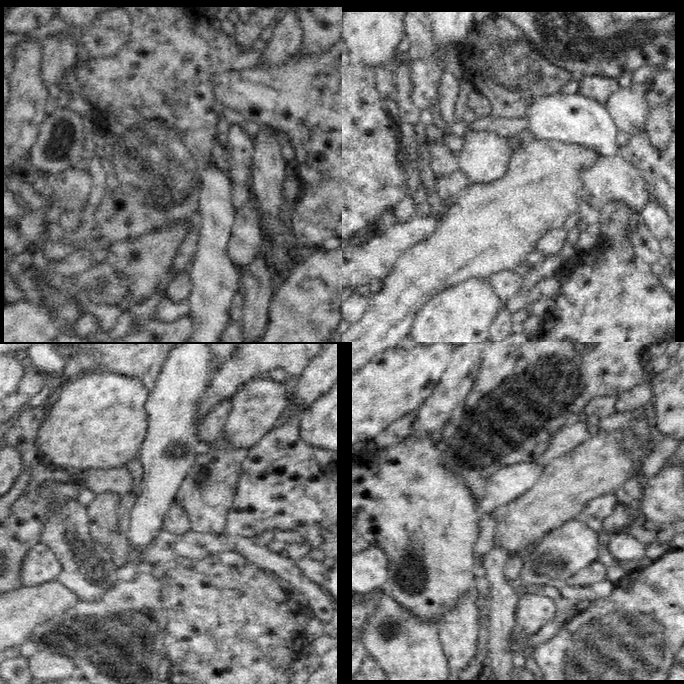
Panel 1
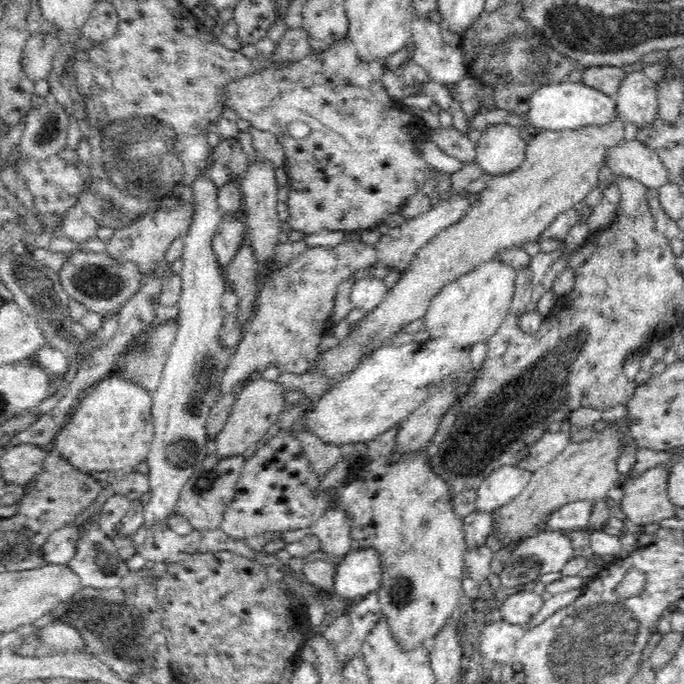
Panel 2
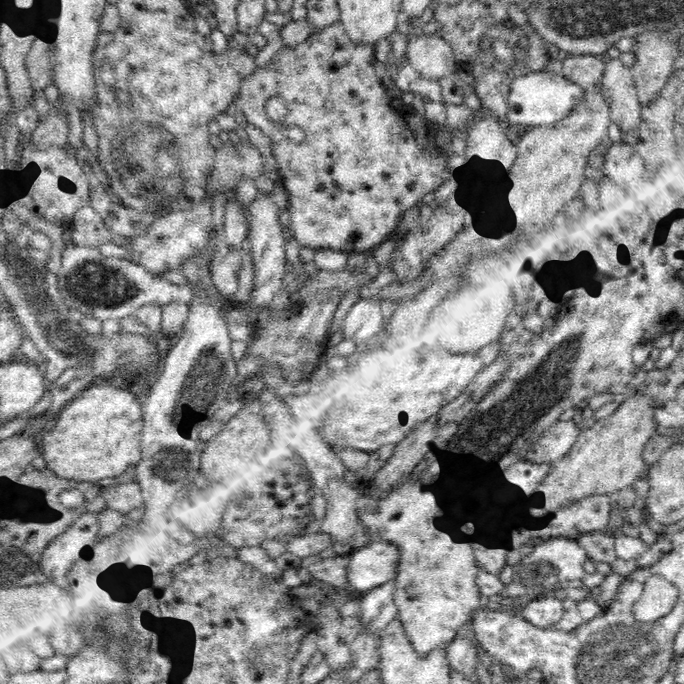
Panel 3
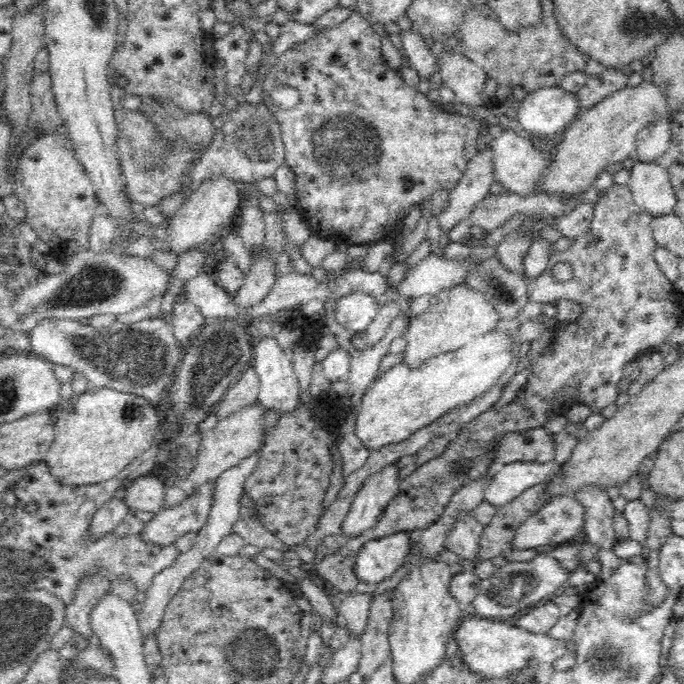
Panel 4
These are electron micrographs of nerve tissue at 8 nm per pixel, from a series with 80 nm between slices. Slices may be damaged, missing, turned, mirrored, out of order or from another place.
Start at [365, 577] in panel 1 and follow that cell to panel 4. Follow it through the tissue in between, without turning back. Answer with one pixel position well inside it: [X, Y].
[382, 558]

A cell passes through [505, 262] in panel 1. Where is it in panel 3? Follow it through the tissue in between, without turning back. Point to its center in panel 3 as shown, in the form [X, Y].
[551, 163]

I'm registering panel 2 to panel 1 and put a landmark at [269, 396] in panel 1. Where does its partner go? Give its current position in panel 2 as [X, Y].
[267, 397]

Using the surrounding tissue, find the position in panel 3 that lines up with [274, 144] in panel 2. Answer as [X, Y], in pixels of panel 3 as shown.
[273, 149]

